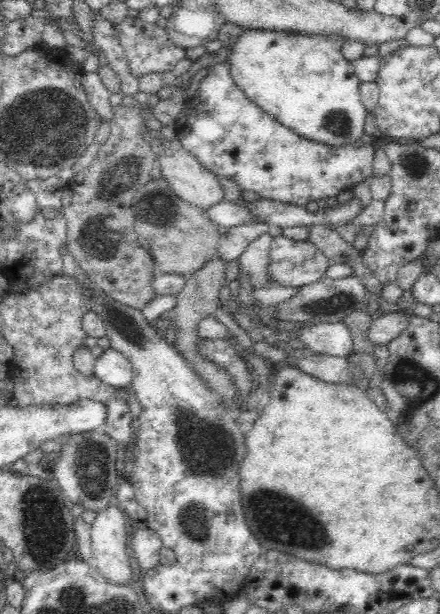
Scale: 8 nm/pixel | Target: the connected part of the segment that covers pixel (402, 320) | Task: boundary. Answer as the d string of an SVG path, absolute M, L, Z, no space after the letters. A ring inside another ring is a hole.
M401 310L376 315L368 330L369 340L376 346L387 346L390 341L407 330L411 317L411 313Z

